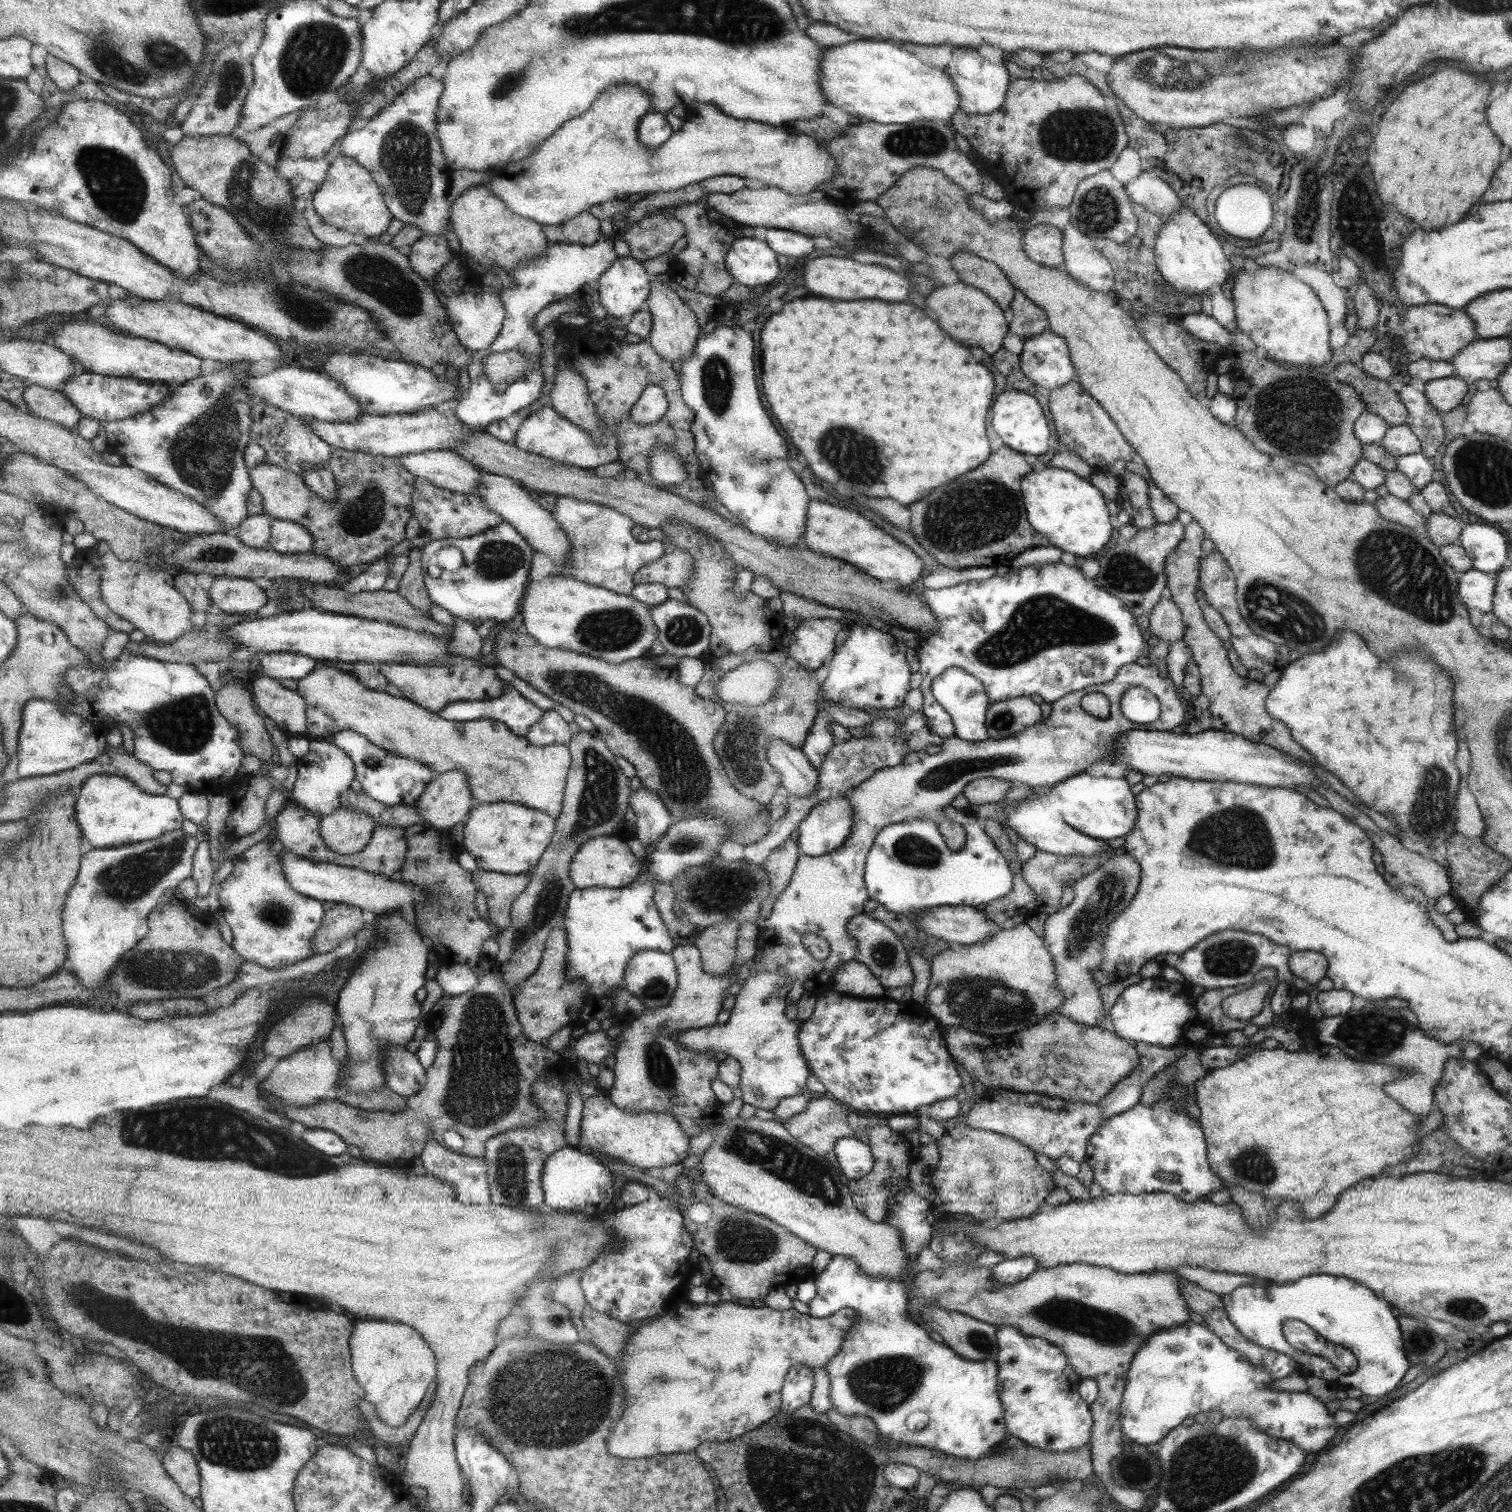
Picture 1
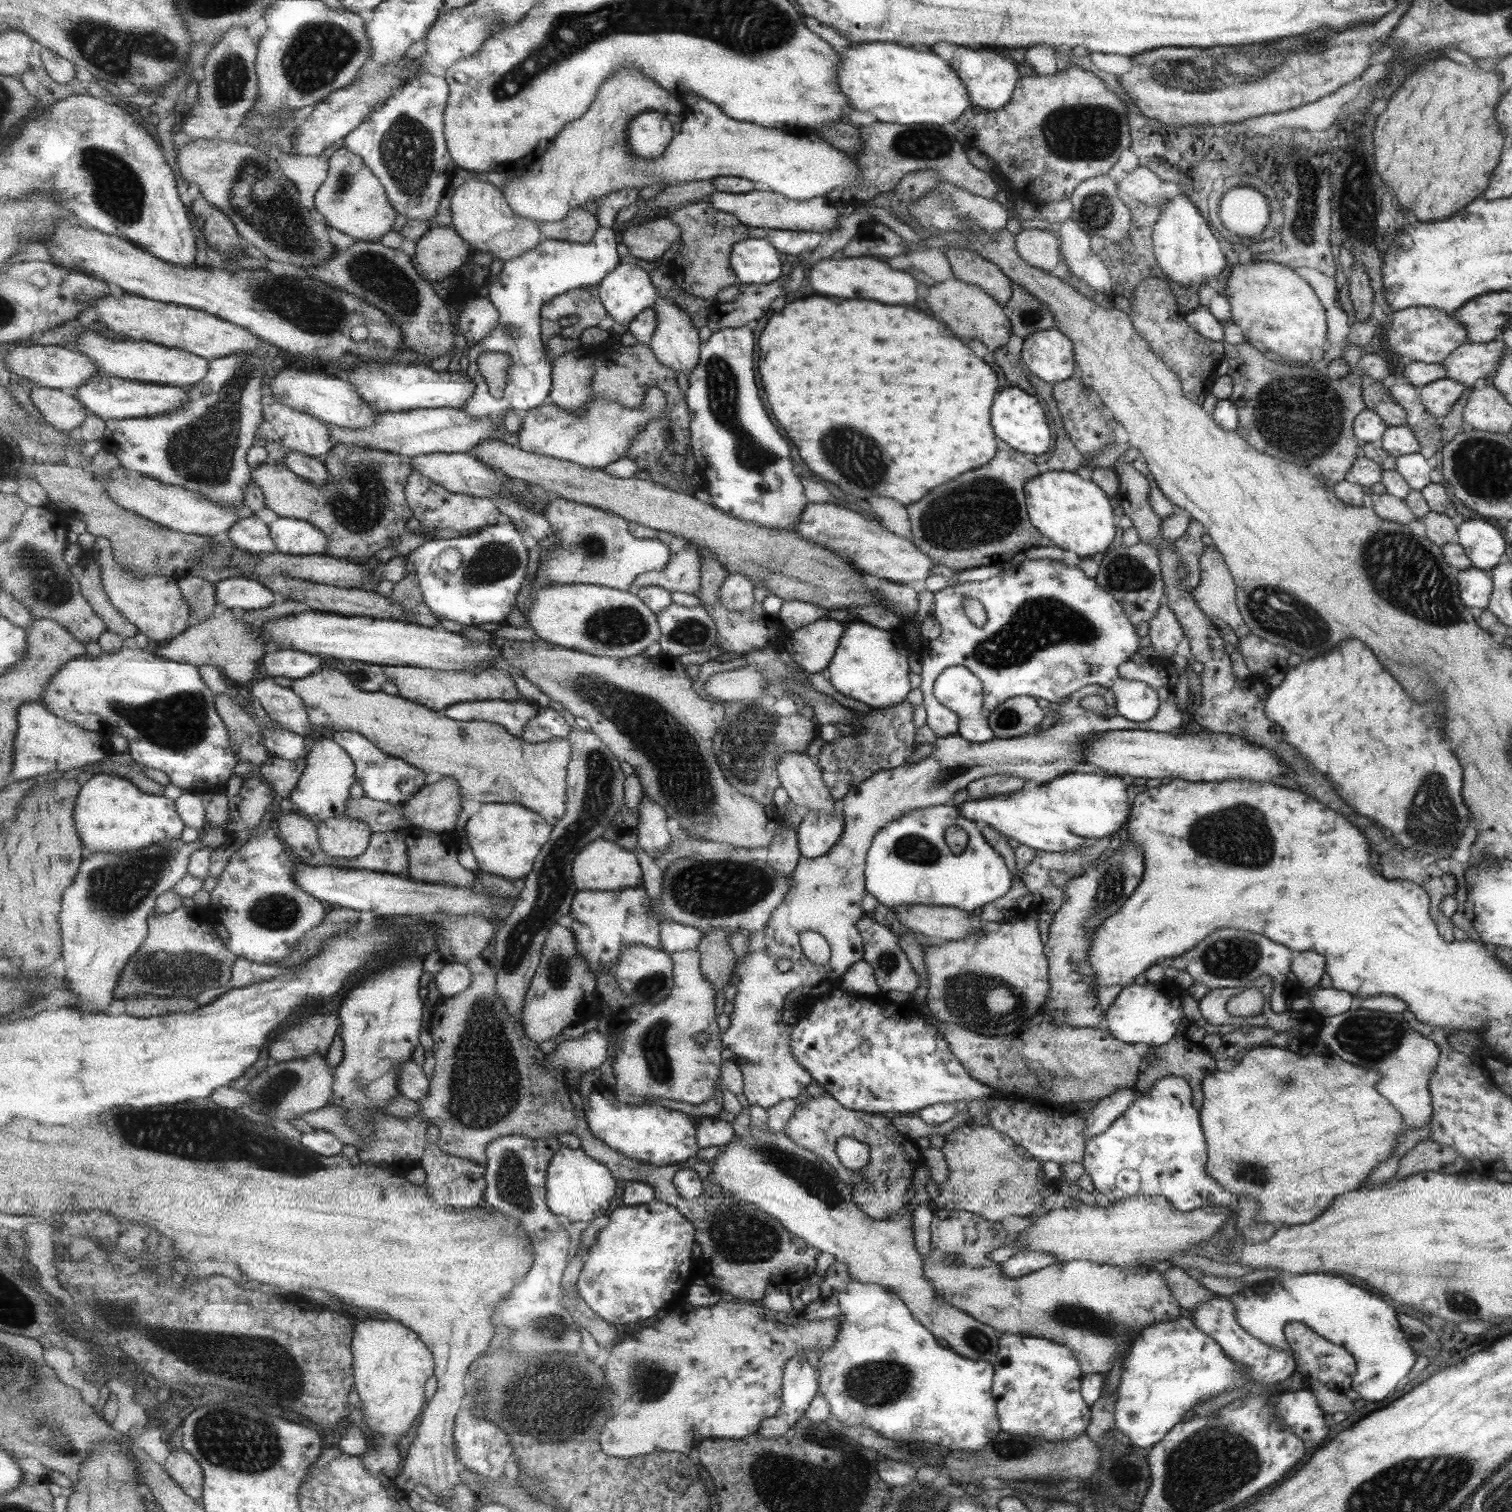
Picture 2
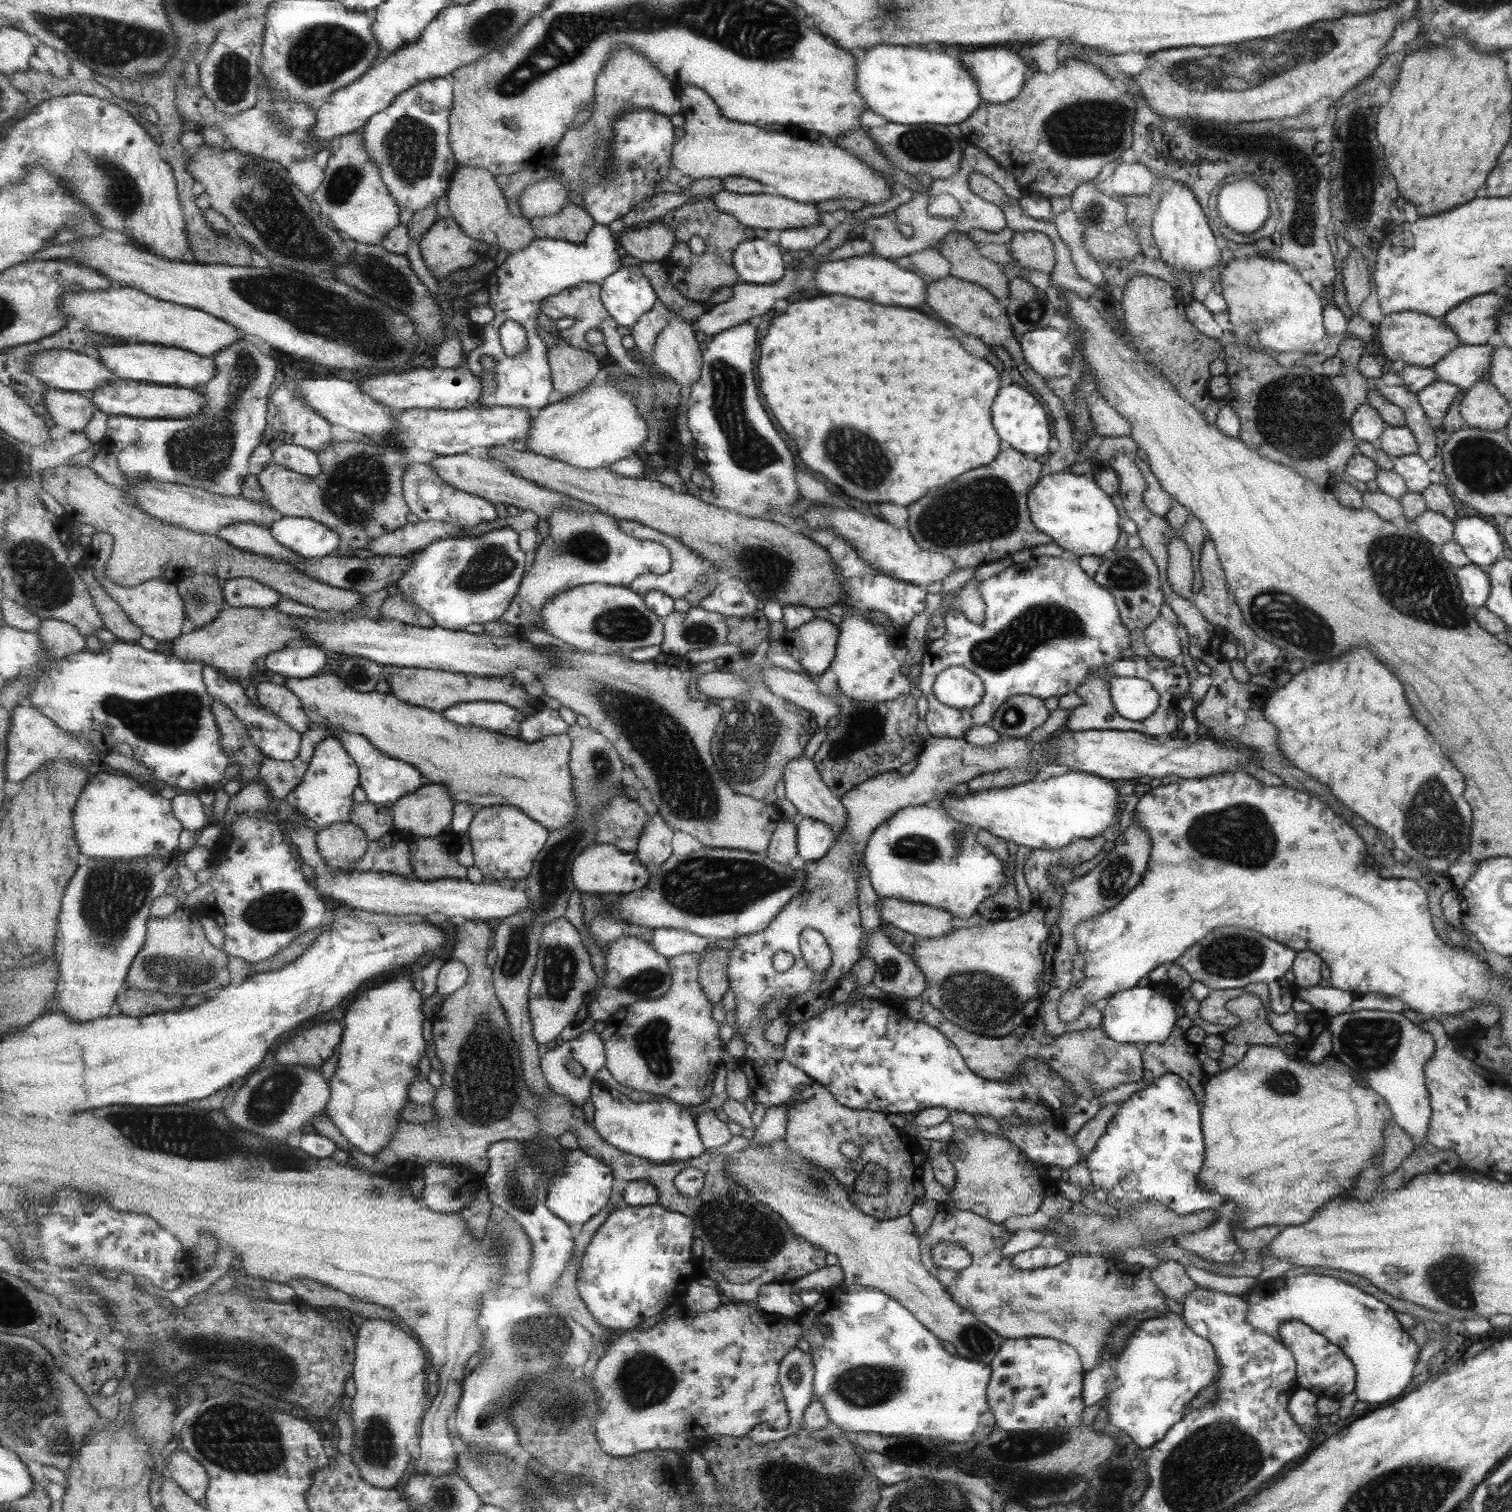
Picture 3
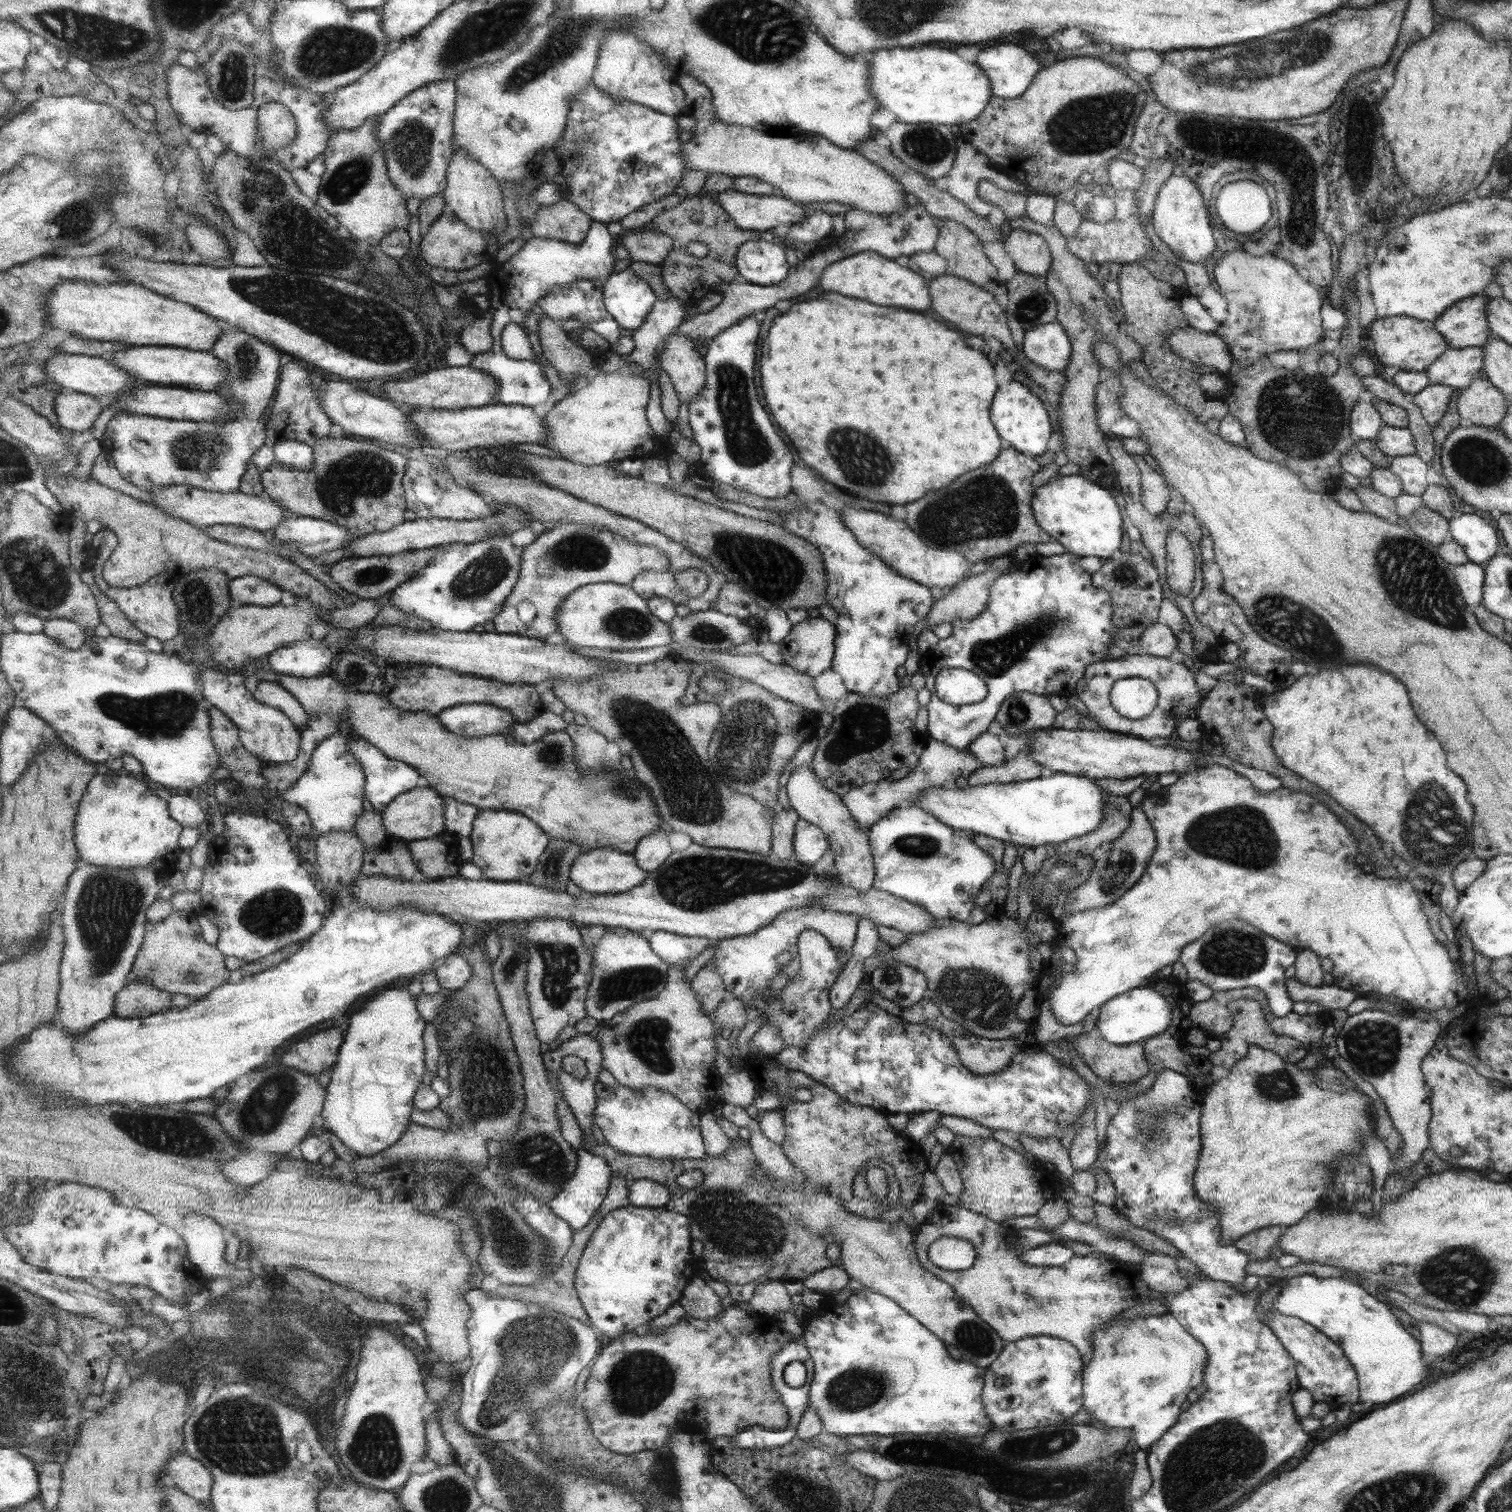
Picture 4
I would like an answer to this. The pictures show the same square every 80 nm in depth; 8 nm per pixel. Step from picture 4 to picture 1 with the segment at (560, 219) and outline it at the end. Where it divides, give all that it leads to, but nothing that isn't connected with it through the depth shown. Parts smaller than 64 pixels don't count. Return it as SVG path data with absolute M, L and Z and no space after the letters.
M590 211L557 226L543 225L551 243L593 246L602 236L602 221Z

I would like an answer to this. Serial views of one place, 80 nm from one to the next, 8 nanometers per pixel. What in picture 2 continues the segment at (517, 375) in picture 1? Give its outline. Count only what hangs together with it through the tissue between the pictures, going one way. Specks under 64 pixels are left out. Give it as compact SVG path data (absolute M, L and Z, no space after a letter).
M485 352L479 357L479 369L490 386L493 396L502 398L508 385L509 367L513 358L509 354Z

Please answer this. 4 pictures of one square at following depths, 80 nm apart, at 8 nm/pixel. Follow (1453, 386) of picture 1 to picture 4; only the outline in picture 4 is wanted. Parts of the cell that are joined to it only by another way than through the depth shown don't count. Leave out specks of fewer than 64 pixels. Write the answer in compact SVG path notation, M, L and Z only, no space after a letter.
M1428 384L1423 390L1414 394L1411 404L1420 408L1425 422L1433 426L1446 411L1453 389L1445 385Z

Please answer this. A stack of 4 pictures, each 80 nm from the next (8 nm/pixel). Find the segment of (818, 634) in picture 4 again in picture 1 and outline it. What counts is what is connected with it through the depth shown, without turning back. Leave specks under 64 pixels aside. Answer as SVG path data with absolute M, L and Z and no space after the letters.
M806 618L791 632L787 654L799 666L816 670L834 652L833 640L842 635L840 628L835 618Z

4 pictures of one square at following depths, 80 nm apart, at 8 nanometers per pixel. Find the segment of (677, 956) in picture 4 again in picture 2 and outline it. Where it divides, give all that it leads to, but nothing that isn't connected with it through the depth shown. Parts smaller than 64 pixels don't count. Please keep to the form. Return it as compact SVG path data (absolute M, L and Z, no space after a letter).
M662 922L662 943L664 950L673 954L682 950L695 950L703 940L704 932L679 922Z

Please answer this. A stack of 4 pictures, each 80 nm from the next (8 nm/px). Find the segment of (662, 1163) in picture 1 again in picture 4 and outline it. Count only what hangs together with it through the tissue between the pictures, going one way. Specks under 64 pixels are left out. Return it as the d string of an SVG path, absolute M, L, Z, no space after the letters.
M596 1082L597 1106L594 1110L594 1122L603 1132L607 1144L628 1155L653 1158L682 1157L693 1160L702 1159L707 1154L704 1151L703 1136L701 1136L700 1113L685 1106L674 1094L651 1086L651 1096L647 1092L633 1092L633 1088L611 1088L603 1082Z

